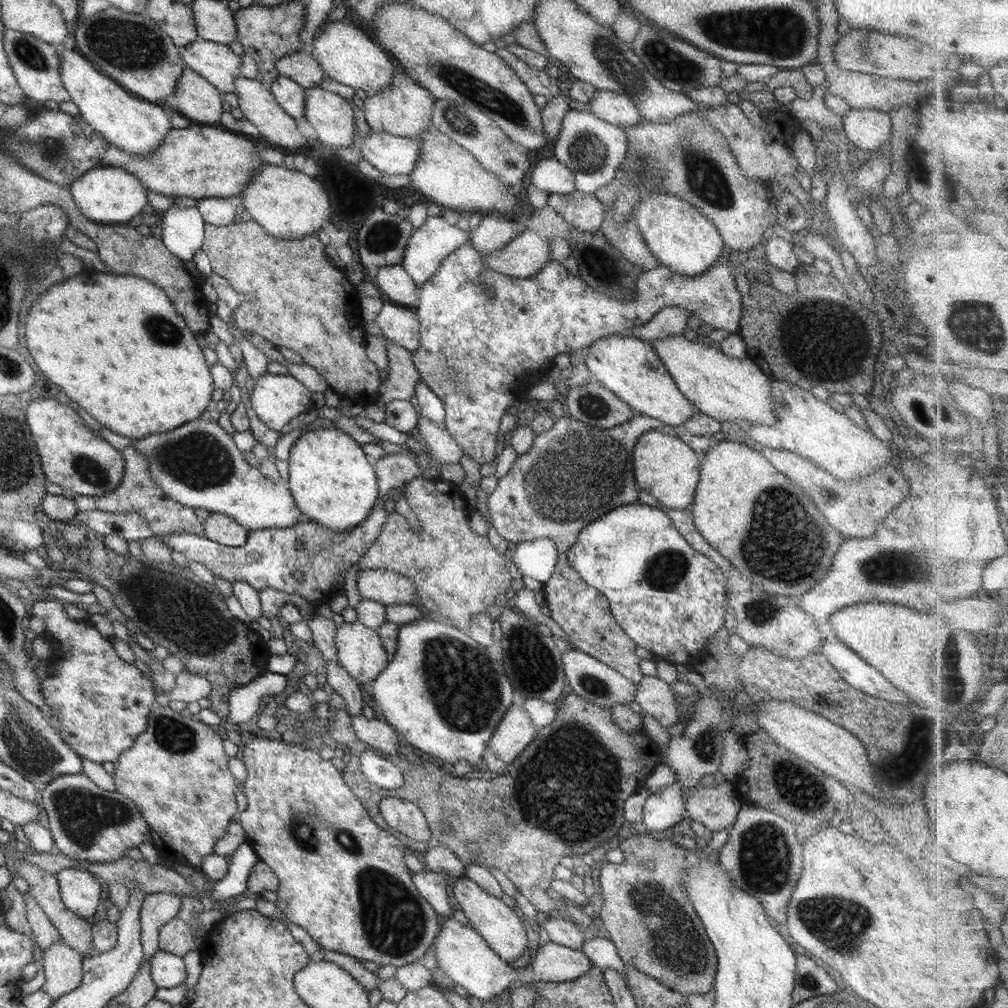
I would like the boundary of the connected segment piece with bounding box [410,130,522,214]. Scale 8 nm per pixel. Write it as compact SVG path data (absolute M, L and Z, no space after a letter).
M426 130L418 137L422 138L422 153L416 161L416 167L410 173L410 180L412 186L420 189L422 194L448 209L462 208L468 212L477 210L484 213L494 208L509 214L520 212L518 208L522 205L522 201L518 194L510 192L510 186L506 186L496 174L484 170L468 150L462 148L448 135L440 131L430 133Z

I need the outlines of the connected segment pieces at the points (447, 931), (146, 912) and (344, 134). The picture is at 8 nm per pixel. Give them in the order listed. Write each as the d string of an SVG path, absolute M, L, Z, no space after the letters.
M450 917L441 926L440 933L432 949L436 951L436 959L446 975L454 981L454 985L464 988L469 996L480 1000L491 1000L508 990L518 981L520 972L510 968L509 962L502 960L495 954L480 934L469 925L462 925Z
M168 892L144 894L140 912L141 942L145 955L143 962L147 962L159 952L160 928L177 917L184 897L194 899L192 894L168 894Z
M321 87L305 90L305 117L316 131L316 140L332 148L356 142L356 119L350 103Z

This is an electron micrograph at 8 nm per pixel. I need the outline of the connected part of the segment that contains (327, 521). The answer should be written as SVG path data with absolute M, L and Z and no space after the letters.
M330 427L329 430L305 432L290 450L288 462L290 479L286 484L297 508L301 513L307 514L309 520L328 529L344 531L358 526L368 518L379 499L377 477L373 466L368 463L362 446L342 430Z

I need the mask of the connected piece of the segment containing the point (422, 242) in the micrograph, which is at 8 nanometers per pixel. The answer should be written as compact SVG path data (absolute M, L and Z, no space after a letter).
M428 216L409 239L401 265L420 287L440 268L440 262L469 238L470 232L451 226L442 216Z

